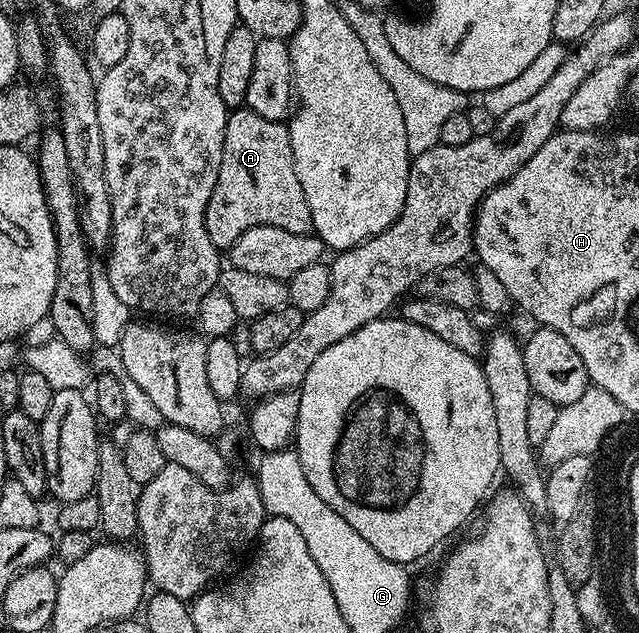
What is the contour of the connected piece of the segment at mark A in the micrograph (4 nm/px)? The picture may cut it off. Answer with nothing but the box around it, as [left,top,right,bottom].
[205,108,313,252]

